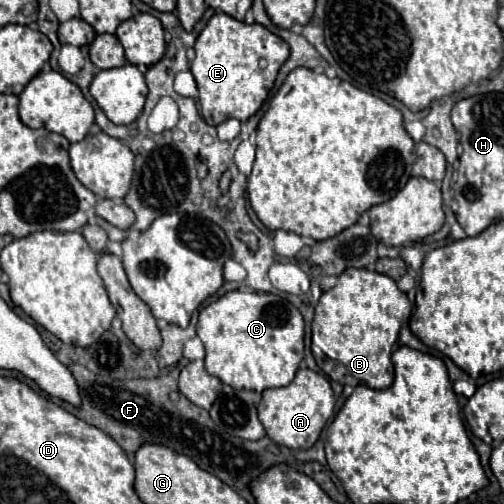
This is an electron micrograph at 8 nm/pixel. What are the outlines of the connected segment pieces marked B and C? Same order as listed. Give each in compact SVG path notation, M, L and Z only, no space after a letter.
M345 269L337 285L329 291L325 291L315 307L315 319L313 319L313 343L311 351L317 361L317 365L329 375L333 381L341 385L367 385L371 389L387 389L393 383L393 363L391 363L391 351L393 345L397 343L401 321L397 317L403 317L405 311L409 309L411 315L411 301L403 291L397 289L397 283L377 271L367 271L367 269Z
M231 291L199 311L197 337L205 345L205 369L233 389L265 391L293 381L303 359L305 325L299 309L273 293Z

